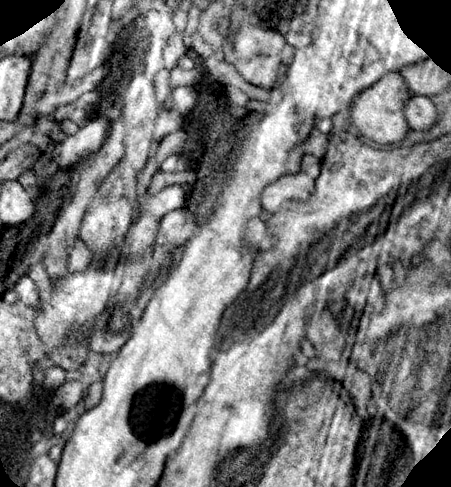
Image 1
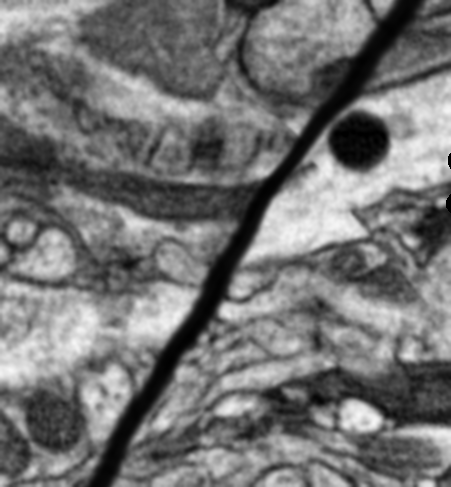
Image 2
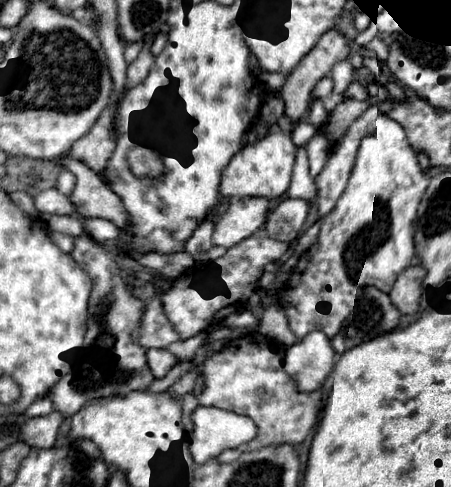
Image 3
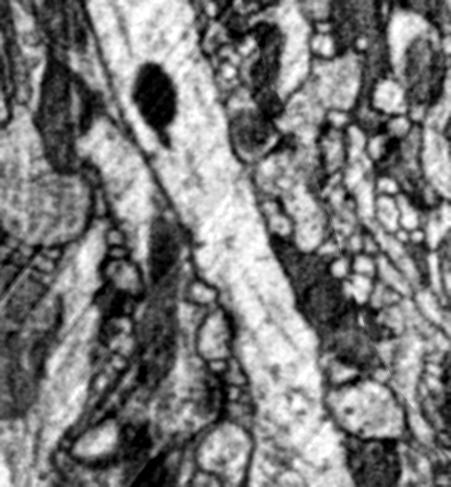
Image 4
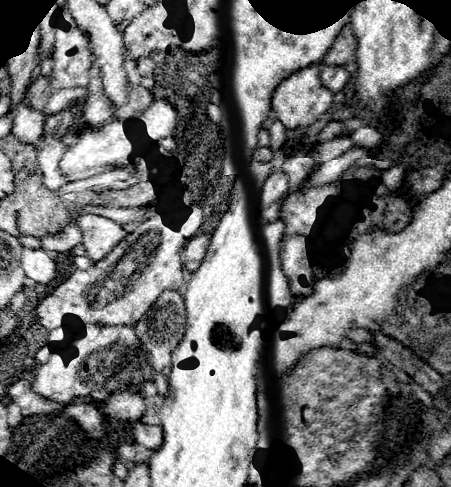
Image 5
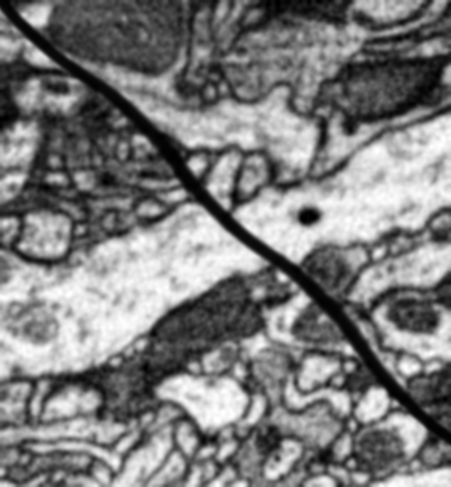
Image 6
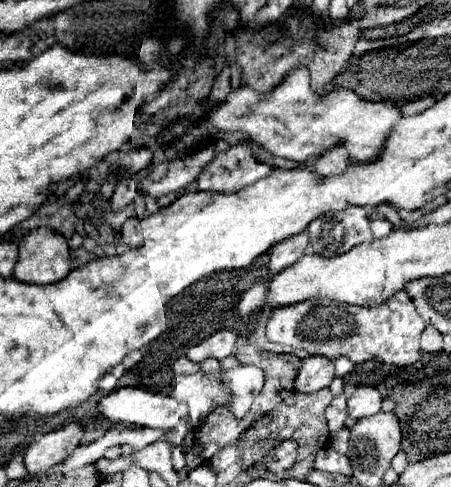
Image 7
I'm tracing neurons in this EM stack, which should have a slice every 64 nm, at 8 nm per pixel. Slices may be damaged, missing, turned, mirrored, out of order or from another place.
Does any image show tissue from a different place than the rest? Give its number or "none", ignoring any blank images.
3

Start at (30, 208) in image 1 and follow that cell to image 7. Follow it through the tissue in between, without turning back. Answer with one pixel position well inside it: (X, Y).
(368, 402)

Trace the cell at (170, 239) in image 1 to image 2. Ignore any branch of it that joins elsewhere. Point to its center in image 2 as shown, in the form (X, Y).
(240, 286)

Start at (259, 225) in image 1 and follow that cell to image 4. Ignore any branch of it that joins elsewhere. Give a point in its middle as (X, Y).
(198, 292)

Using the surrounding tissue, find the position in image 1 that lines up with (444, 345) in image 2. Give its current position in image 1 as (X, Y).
(2, 319)

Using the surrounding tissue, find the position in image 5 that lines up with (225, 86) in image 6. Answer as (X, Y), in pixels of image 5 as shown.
(342, 346)

